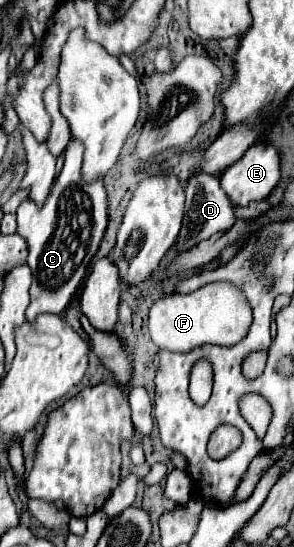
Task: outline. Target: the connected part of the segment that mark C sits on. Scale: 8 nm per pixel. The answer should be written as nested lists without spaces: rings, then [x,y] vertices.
[[[70,139],[64,151],[63,169],[53,181],[45,205],[39,207],[35,201],[27,199],[17,209],[17,233],[29,243],[27,265],[33,273],[33,285],[29,291],[31,305],[27,309],[29,323],[33,323],[43,313],[63,315],[63,311],[73,303],[87,267],[105,235],[107,191],[101,177],[93,183],[83,181],[83,155],[83,145]]]

